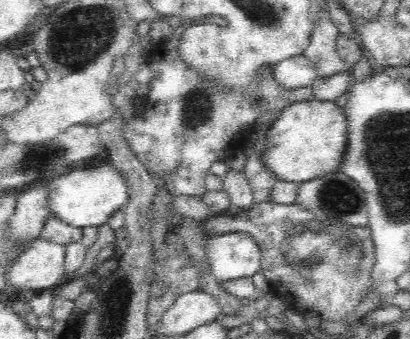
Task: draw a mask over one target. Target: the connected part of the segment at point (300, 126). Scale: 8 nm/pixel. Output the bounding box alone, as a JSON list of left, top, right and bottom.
[261,99,347,184]

